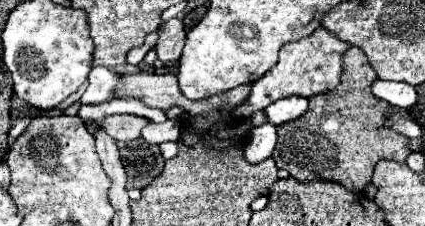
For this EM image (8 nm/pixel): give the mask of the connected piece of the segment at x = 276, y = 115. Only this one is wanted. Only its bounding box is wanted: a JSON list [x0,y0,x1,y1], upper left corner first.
[265,95,307,125]

